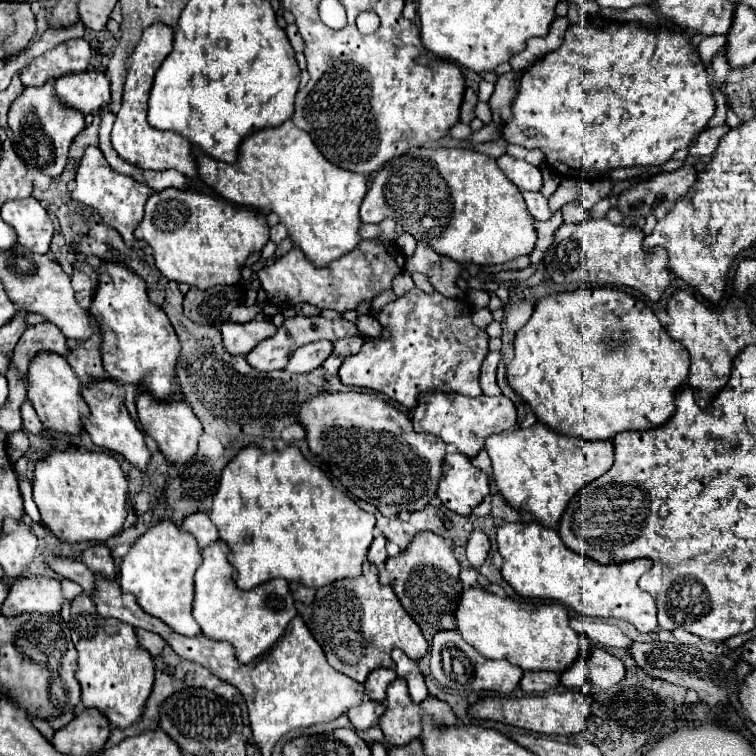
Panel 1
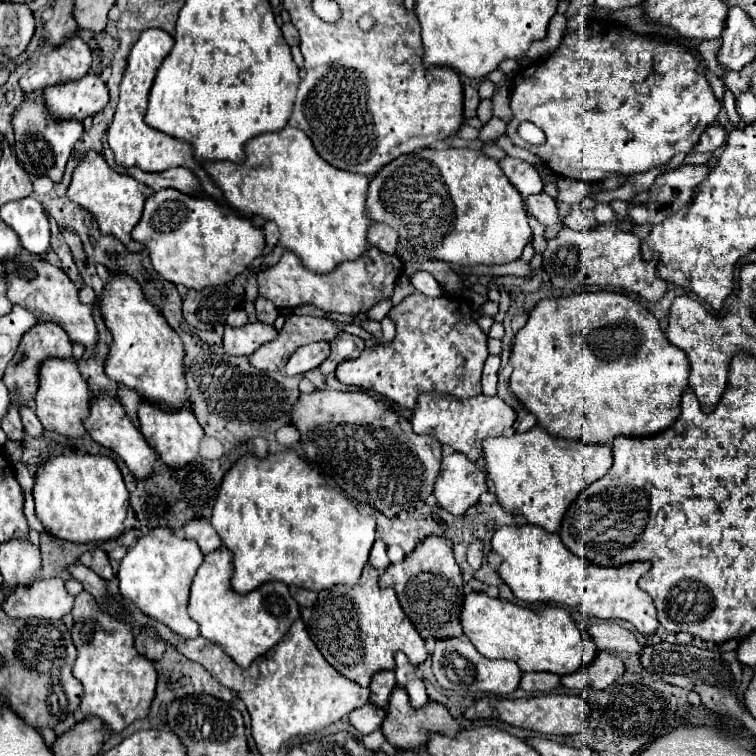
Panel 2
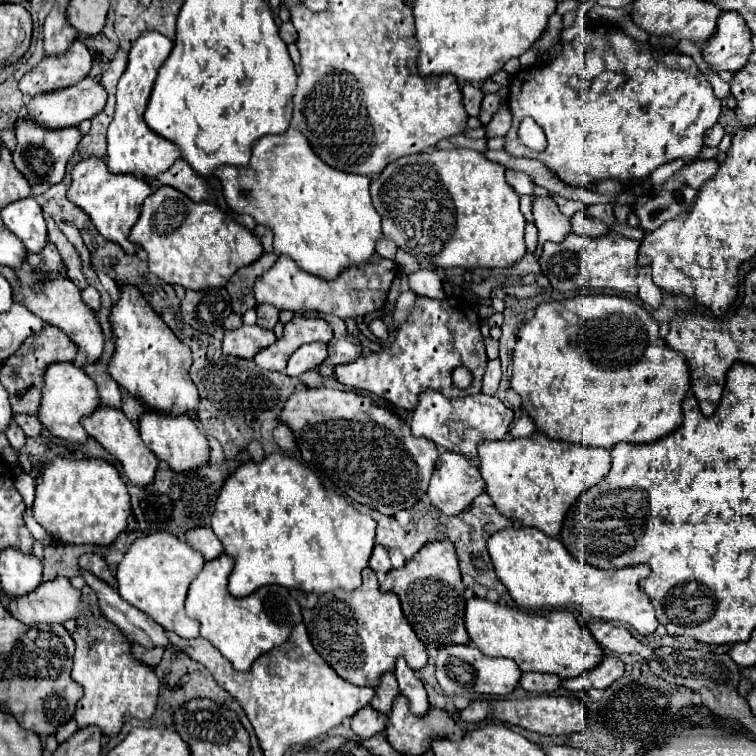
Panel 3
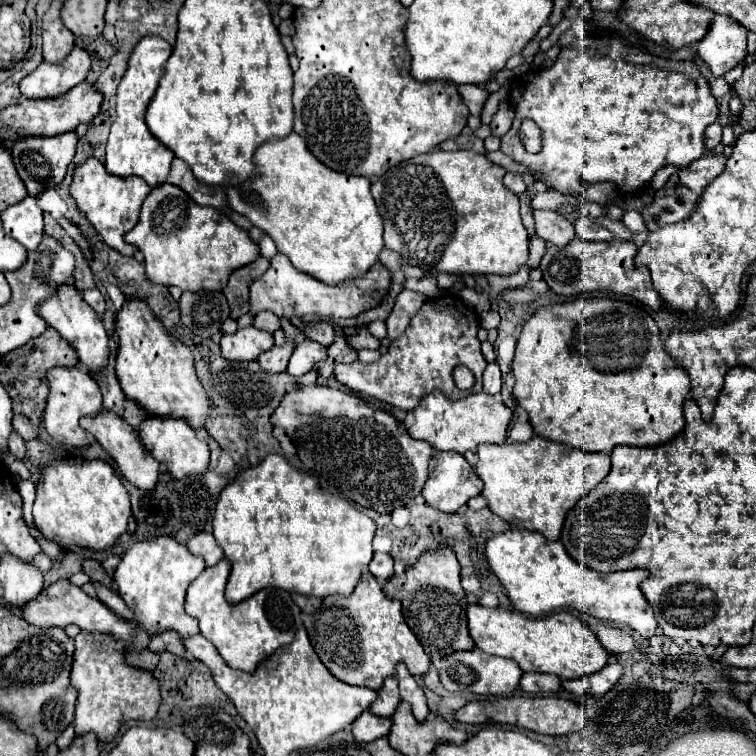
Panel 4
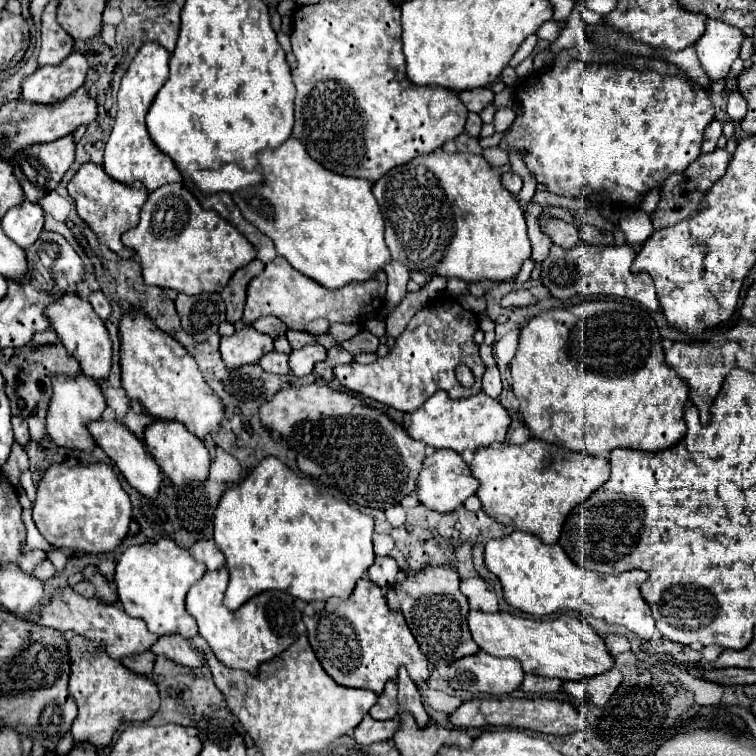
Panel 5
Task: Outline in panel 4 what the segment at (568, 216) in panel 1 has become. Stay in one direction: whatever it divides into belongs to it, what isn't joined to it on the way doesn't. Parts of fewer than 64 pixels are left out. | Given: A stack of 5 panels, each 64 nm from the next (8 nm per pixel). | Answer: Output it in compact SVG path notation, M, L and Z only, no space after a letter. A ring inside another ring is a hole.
M580 216L576 222L576 234L584 240L610 240L612 232L606 230L604 226L600 226L596 220L588 218L588 216Z

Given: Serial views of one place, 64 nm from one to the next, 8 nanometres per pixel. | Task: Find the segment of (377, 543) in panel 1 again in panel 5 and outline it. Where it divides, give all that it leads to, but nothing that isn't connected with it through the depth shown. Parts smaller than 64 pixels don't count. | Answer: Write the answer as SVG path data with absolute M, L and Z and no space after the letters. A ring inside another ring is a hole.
M376 556L374 564L368 568L370 580L382 588L390 588L396 582L396 574L398 574L398 564L390 556Z

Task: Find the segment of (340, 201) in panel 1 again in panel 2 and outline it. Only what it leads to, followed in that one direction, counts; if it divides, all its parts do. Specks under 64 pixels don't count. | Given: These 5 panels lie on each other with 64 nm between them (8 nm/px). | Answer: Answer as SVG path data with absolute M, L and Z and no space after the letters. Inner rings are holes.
M284 126L278 132L264 132L262 136L254 136L244 146L244 162L204 162L204 170L214 180L214 184L222 190L224 198L232 208L246 216L264 216L278 224L282 236L280 246L298 254L306 268L318 274L328 274L336 264L344 260L356 260L368 248L366 232L374 222L366 216L366 192L368 178L364 174L354 174L346 170L338 170L330 166L324 158L318 156L308 136L294 126Z

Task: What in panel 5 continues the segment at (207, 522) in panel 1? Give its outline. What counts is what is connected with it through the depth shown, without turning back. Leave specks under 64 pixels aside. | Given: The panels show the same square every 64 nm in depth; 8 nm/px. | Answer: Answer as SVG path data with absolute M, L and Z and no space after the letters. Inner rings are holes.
M198 540L196 544L192 544L190 552L196 560L204 562L208 570L218 570L220 566L224 566L224 554L216 548L214 540Z

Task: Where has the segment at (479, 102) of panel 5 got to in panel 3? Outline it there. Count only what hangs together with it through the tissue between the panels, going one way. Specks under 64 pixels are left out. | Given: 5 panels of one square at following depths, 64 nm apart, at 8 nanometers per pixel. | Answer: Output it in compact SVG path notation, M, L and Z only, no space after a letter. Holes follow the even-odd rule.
M464 84L462 86L462 94L464 94L464 106L466 106L466 112L468 116L478 116L480 112L480 104L482 104L482 90L472 86L472 84Z

